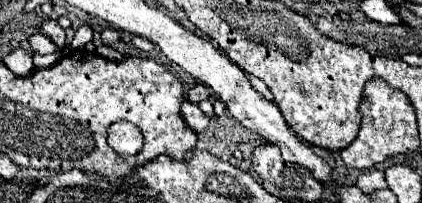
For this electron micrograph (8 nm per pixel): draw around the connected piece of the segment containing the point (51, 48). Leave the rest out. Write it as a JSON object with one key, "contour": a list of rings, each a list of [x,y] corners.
{"contour":[[[33,34],[31,38],[29,38],[29,44],[31,44],[31,50],[33,50],[33,54],[41,54],[41,56],[45,56],[45,54],[53,54],[53,52],[59,52],[57,50],[57,46],[45,36],[45,34]]]}

